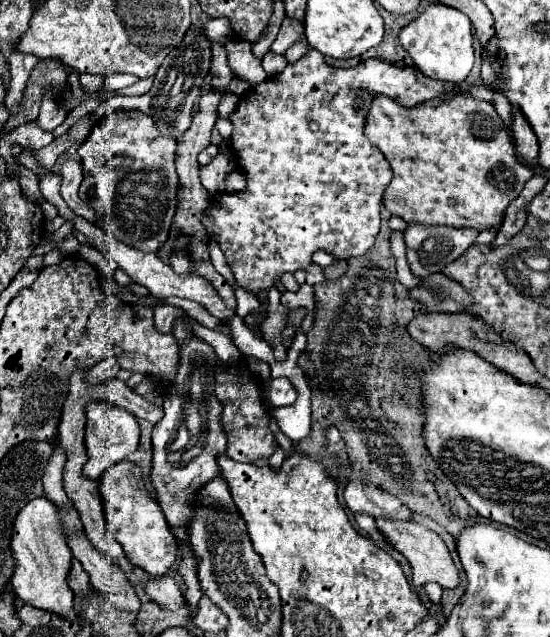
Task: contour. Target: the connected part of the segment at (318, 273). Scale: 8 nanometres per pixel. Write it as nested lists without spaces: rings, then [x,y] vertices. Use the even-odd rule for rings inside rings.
[[[311,263],[311,265],[305,269],[305,273],[307,273],[307,283],[309,283],[309,285],[317,285],[317,283],[323,283],[323,281],[325,281],[323,267],[321,267],[321,265]]]

